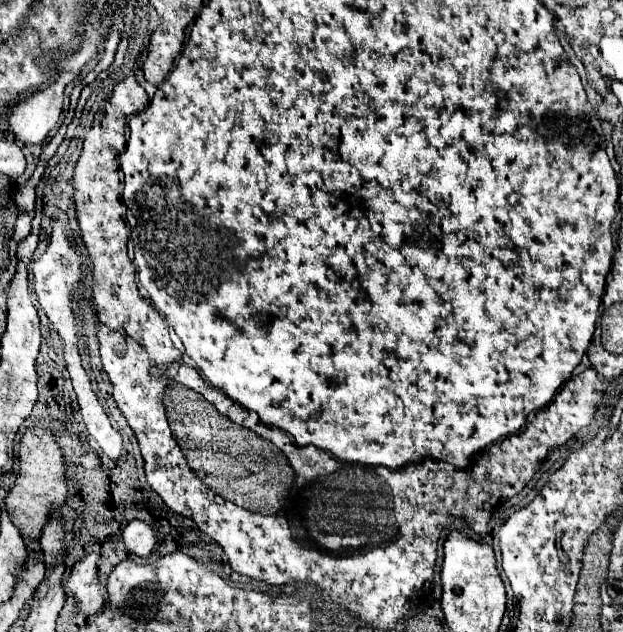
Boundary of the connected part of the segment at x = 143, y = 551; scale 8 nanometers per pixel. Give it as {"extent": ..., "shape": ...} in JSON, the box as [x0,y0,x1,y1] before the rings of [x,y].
{"extent":[122,521,156,557],"shape":[[[130,521],[122,533],[126,549],[130,549],[138,557],[150,557],[156,545],[156,533],[154,529],[144,521]]]}

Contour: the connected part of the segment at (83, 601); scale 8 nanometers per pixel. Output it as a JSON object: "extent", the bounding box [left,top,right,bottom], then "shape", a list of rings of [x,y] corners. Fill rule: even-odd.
{"extent":[66,553,106,613],"shape":[[[88,553],[74,567],[66,583],[84,613],[98,613],[106,603],[106,591],[98,579],[98,555]]]}

